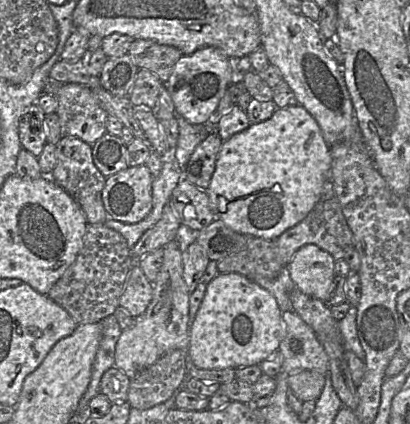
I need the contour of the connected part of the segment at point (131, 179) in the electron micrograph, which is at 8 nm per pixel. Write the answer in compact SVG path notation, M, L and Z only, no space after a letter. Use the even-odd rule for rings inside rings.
M145 164L107 177L102 190L107 217L127 224L146 218L152 209L153 178Z

